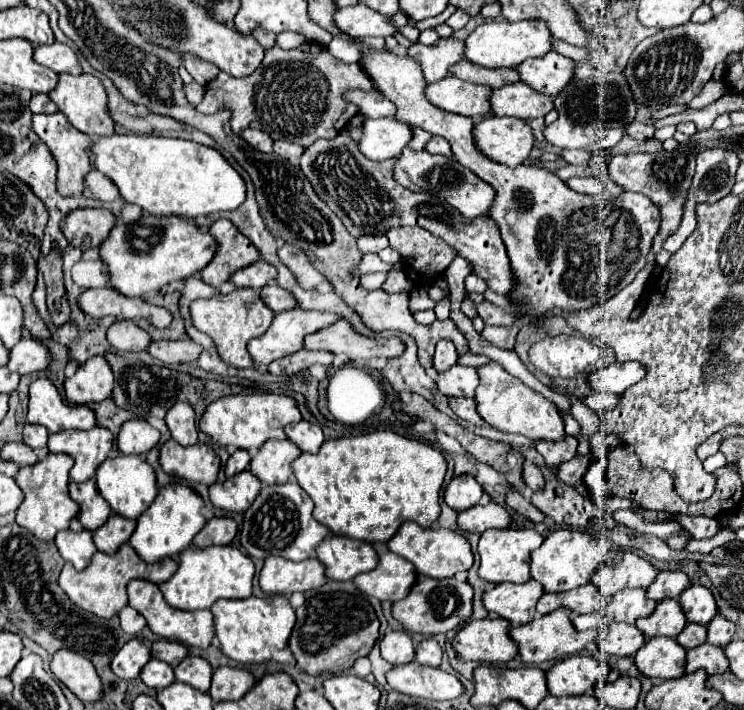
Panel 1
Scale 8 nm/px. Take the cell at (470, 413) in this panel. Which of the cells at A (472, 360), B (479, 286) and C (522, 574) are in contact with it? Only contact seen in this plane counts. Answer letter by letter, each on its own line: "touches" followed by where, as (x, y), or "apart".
A: apart
B: apart
C: apart

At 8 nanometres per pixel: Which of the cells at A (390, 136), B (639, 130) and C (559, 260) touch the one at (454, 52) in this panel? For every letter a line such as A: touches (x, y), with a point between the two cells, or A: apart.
A: apart
B: apart
C: touches (418, 64)

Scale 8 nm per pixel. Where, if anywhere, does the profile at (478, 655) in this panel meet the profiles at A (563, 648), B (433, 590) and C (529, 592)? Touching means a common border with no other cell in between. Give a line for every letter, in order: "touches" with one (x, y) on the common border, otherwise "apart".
A: touches (513, 640)
B: touches (463, 624)
C: touches (507, 620)

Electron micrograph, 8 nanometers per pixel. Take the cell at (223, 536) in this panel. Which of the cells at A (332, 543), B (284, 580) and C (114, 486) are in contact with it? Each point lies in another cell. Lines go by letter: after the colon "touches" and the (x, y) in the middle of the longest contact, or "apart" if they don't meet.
A: apart
B: apart
C: apart

